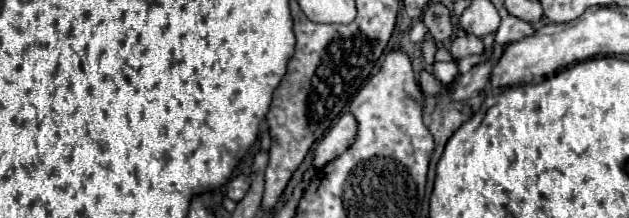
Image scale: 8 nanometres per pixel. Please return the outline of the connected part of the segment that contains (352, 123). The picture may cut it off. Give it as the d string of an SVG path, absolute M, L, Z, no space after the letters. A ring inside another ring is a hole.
M344 113L338 123L330 129L330 133L318 143L316 147L316 159L314 159L314 167L320 169L324 167L328 161L332 161L334 157L338 157L340 153L344 153L354 137L356 137L356 129L358 129L358 123L354 119L352 113Z

